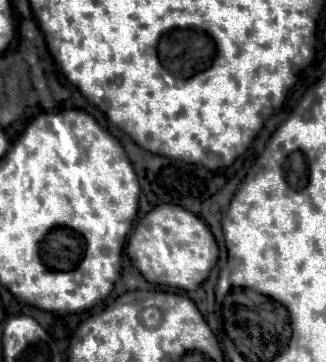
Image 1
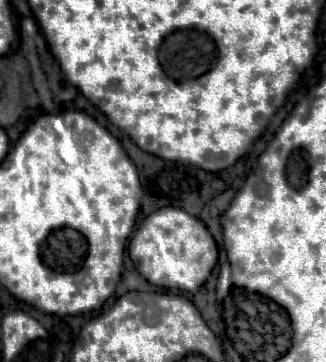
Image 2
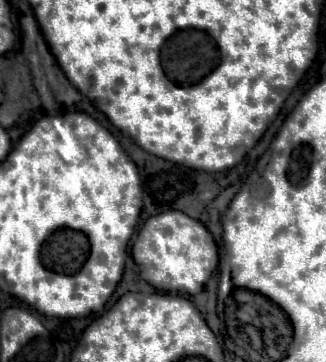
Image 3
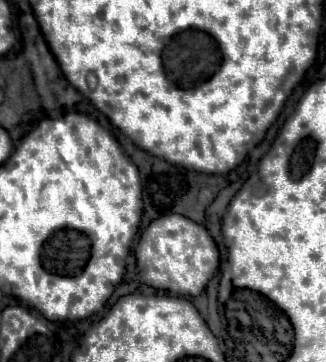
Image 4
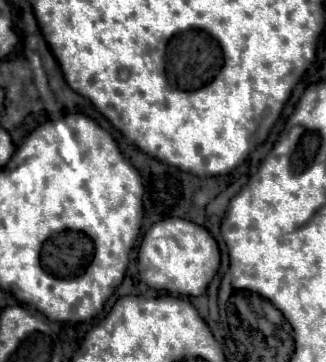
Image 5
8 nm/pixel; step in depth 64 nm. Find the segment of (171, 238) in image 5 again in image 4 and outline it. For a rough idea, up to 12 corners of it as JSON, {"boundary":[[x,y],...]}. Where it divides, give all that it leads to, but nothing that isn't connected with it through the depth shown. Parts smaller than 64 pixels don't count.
{"boundary":[[180,214],[150,222],[140,280],[198,296],[218,270],[208,230]]}

